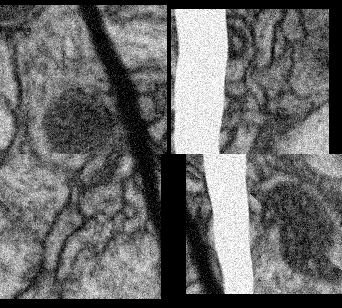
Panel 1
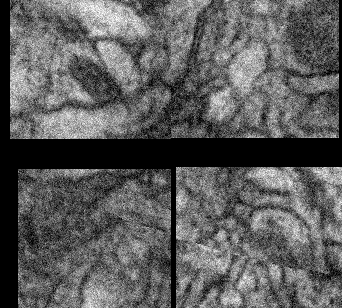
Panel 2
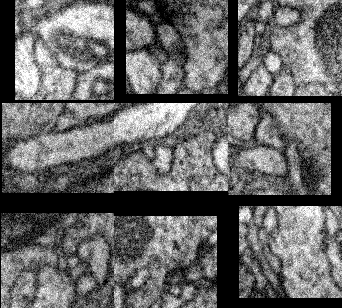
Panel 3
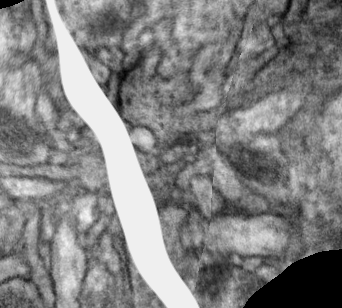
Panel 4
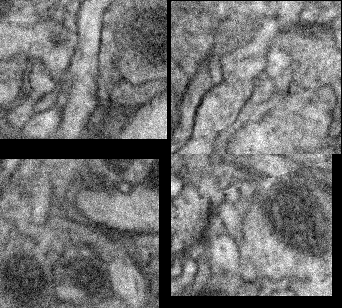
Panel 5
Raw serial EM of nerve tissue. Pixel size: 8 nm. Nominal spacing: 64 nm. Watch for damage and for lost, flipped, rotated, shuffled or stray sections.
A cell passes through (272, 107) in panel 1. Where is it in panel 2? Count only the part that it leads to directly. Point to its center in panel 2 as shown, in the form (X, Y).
(323, 84)

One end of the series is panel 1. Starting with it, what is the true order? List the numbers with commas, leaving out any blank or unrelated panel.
1, 5, 4, 2, 3

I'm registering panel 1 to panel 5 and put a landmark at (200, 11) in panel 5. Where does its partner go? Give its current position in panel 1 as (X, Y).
(55, 165)

